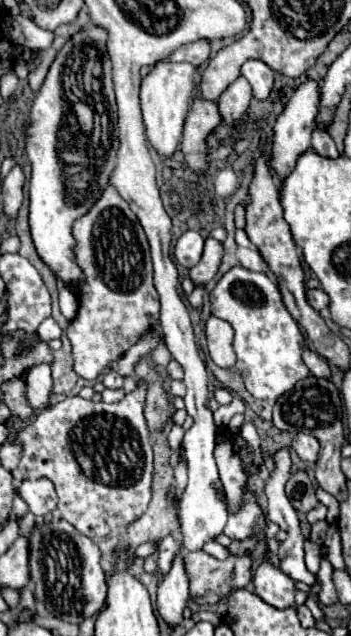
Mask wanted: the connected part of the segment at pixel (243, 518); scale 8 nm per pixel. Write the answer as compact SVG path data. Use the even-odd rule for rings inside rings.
M244 491L242 505L238 511L228 511L228 523L224 527L224 535L228 535L232 541L244 541L258 533L262 533L262 527L266 527L266 517L262 513L262 507L258 505L258 499L252 491Z

